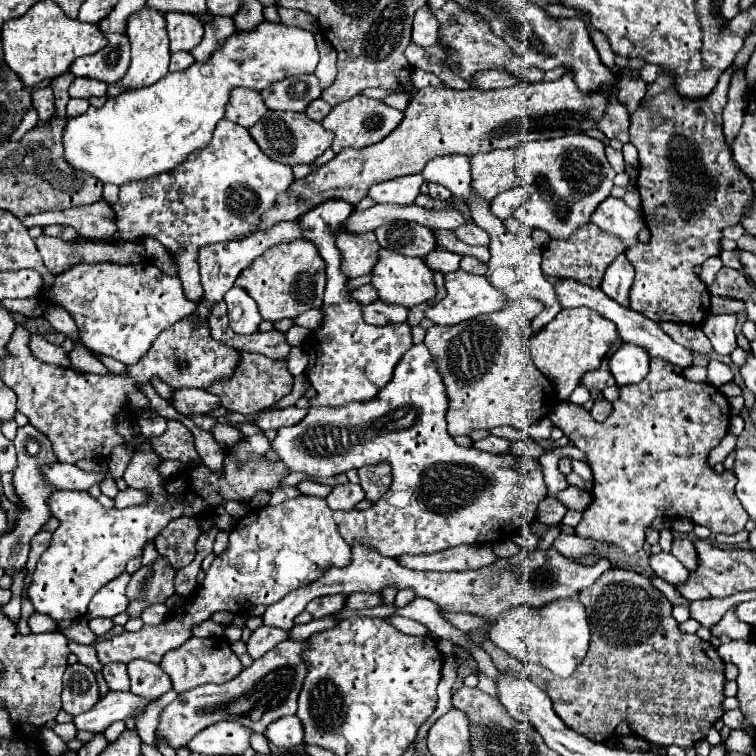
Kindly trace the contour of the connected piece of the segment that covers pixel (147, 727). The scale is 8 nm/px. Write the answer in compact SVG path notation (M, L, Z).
M171 689L166 694L151 702L144 712L144 716L140 716L136 720L136 728L140 732L140 738L144 744L153 746L156 741L156 729L159 723L160 714L166 706L172 703L178 697L178 693Z

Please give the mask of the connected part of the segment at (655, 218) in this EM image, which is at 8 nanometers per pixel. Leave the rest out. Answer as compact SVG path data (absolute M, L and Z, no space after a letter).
M732 66L724 70L714 90L706 98L696 100L682 98L674 84L676 78L672 74L662 74L658 80L648 84L648 92L640 110L630 118L630 142L638 148L640 154L640 176L636 180L636 186L642 196L644 220L652 234L648 244L632 246L626 250L628 260L636 268L634 284L630 290L630 306L632 310L636 310L636 304L642 304L642 314L656 322L704 322L704 318L710 314L710 294L706 284L696 276L694 264L702 264L708 256L720 254L720 230L738 224L742 214L746 212L746 206L754 198L750 180L742 174L740 168L736 168L732 152L726 146L722 134L722 110L728 100L732 72Z

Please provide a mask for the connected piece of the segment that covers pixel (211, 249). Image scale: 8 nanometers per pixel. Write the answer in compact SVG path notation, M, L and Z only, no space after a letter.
M278 222L274 224L270 230L258 230L242 240L232 240L232 242L216 242L216 244L208 244L202 246L198 252L198 266L200 266L200 282L204 288L204 304L198 304L198 310L194 312L198 316L198 322L204 322L208 318L208 306L212 302L220 302L224 298L224 294L234 286L234 280L238 278L238 274L248 268L258 256L262 256L268 248L278 246L278 244L288 244L292 240L300 240L302 236L302 228L300 222Z

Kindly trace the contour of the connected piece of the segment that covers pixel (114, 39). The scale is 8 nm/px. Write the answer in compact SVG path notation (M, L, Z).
M104 32L108 46L92 56L82 56L72 62L70 72L84 78L96 78L106 84L114 84L124 76L131 62L130 42L126 34Z

